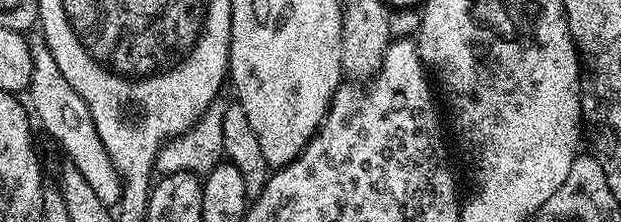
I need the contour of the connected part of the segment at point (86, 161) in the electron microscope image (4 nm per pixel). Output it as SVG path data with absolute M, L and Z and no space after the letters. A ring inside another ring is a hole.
M31 30L26 35L26 44L32 53L32 77L28 96L34 102L33 114L36 119L38 114L43 129L66 150L65 158L76 169L80 169L84 181L92 185L96 197L100 197L100 201L107 205L117 204L122 197L122 176L116 165L112 165L112 157L108 157L108 149L104 149L104 143L96 133L96 125L92 121L92 113L88 113L88 105L84 105L80 93L76 93L76 89L72 89L72 85L64 81L60 65L56 65L56 57L52 57L41 30Z

